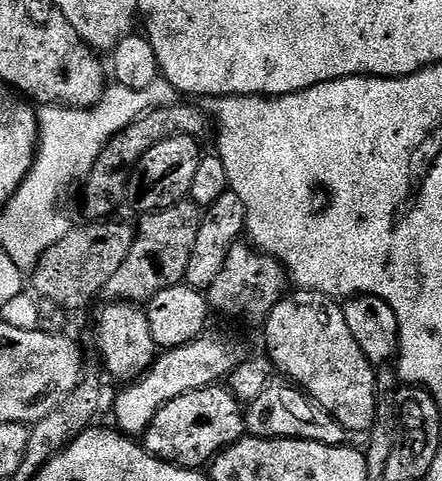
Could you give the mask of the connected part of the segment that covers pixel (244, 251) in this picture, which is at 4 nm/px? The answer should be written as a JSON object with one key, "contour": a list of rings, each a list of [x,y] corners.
{"contour":[[[238,243],[231,247],[231,251],[227,255],[227,261],[223,263],[223,269],[219,271],[219,275],[215,279],[215,283],[211,283],[211,287],[207,290],[209,298],[209,307],[214,314],[222,313],[225,317],[234,317],[237,321],[257,321],[264,322],[275,306],[286,296],[285,281],[287,285],[287,274],[285,266],[277,261],[268,253],[262,253],[260,249],[249,243]]]}

